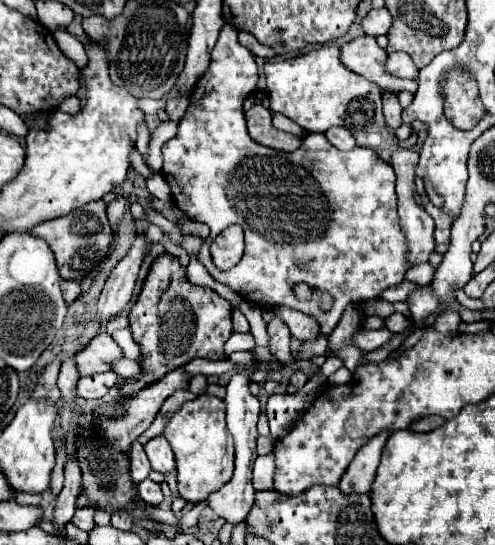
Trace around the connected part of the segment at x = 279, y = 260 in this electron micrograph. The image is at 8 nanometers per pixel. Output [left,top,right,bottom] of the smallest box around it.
[162,23,408,335]

